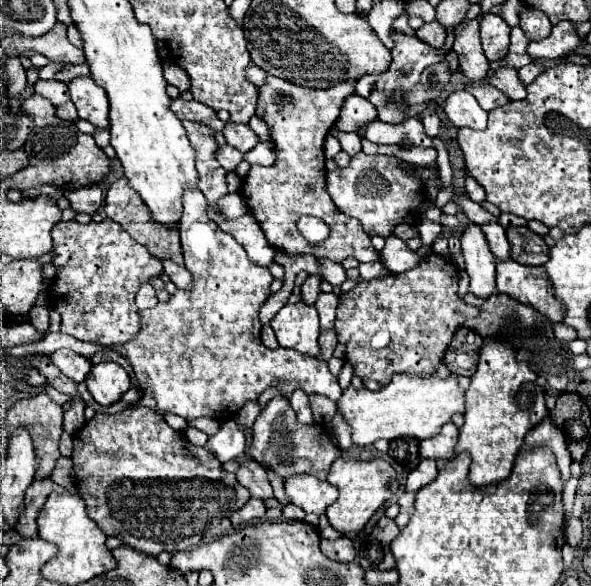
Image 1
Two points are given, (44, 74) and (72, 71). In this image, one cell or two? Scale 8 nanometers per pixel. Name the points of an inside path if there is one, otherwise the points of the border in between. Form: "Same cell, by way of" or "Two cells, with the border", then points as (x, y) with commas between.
Two cells, with the border (54, 79), (55, 75), (63, 68), (65, 68), (65, 66), (68, 65)

